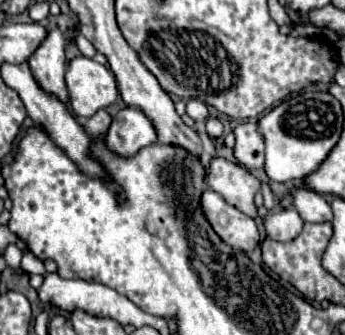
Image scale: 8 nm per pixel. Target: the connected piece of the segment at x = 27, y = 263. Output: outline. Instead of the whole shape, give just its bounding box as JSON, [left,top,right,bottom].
[20,251,46,275]

